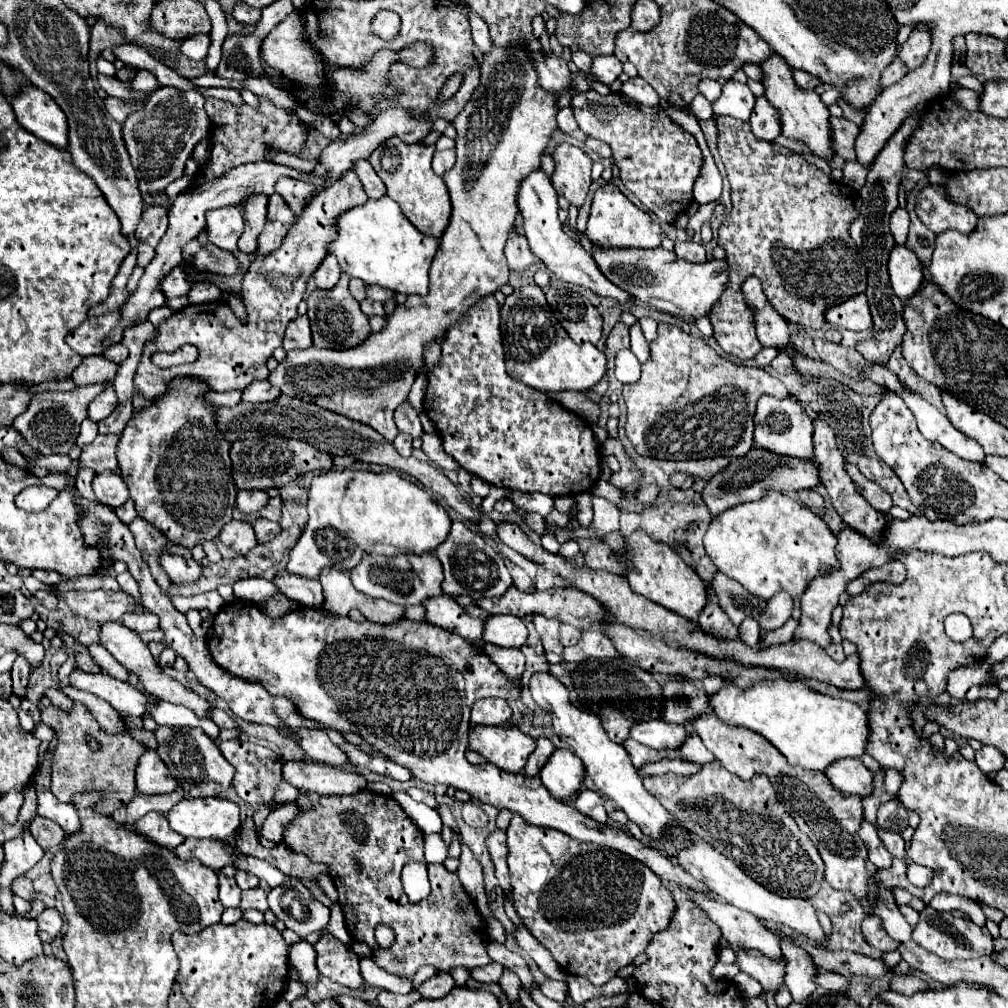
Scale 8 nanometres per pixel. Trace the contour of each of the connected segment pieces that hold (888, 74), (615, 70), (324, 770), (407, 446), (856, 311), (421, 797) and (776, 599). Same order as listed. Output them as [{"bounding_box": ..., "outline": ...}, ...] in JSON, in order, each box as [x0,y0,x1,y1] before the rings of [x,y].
[{"bounding_box":[881,58,907,88],"outline":[[[897,58],[897,60],[895,60],[891,66],[887,66],[887,70],[883,72],[883,76],[881,76],[881,86],[887,88],[887,86],[899,82],[905,74],[907,74],[907,66]]]},{"bounding_box":[593,54,623,84],"outline":[[[615,54],[593,58],[593,74],[597,76],[599,82],[611,84],[611,82],[615,82],[619,78],[621,72],[623,72],[623,64],[617,60]]]},{"bounding_box":[283,760,367,796],"outline":[[[301,760],[285,762],[283,778],[295,788],[305,788],[323,796],[355,794],[367,786],[367,780],[353,770],[319,766],[319,764],[301,762]]]},{"bounding_box":[393,434,411,456],"outline":[[[397,434],[397,438],[393,440],[393,446],[401,456],[411,456],[411,436],[409,434]]]},{"bounding_box":[825,294,873,332],"outline":[[[865,294],[853,296],[851,300],[845,300],[843,304],[835,306],[835,308],[827,308],[825,320],[827,320],[831,326],[847,328],[847,330],[855,330],[855,332],[867,330],[867,328],[871,328],[871,324],[873,324]]]},{"bounding_box":[407,786,439,808],"outline":[[[417,786],[409,788],[409,790],[407,790],[407,794],[409,794],[413,800],[423,802],[423,804],[427,804],[427,806],[431,806],[431,808],[437,808],[437,806],[439,806],[439,804],[437,804],[437,800],[435,800],[435,796],[433,796],[431,792],[421,790],[421,788],[417,788]]]},{"bounding_box":[757,592,793,630],"outline":[[[777,592],[773,598],[767,600],[767,608],[757,622],[763,630],[777,630],[791,618],[791,610],[793,598],[787,592]]]}]

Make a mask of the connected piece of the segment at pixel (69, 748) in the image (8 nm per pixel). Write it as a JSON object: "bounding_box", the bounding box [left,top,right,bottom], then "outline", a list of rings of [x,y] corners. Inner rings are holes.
{"bounding_box":[41,704,145,814],"outline":[[[77,704],[73,712],[65,712],[53,706],[47,706],[41,712],[41,722],[51,726],[57,734],[57,746],[55,746],[55,762],[51,772],[51,792],[61,802],[71,802],[71,796],[75,792],[83,790],[99,790],[103,794],[103,800],[99,802],[99,812],[113,814],[117,808],[127,806],[135,796],[135,768],[139,756],[145,752],[145,748],[133,740],[131,736],[109,736],[105,734],[91,712],[85,710],[85,706]],[[85,736],[93,736],[99,742],[99,750],[91,750]]]}

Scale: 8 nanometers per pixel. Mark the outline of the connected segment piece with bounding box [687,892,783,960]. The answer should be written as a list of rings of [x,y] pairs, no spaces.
[[[687,892],[699,908],[707,912],[707,916],[721,928],[721,934],[729,940],[731,948],[755,948],[769,956],[771,960],[783,960],[779,938],[765,928],[755,916],[749,912],[743,912],[719,898],[709,898],[705,894]]]

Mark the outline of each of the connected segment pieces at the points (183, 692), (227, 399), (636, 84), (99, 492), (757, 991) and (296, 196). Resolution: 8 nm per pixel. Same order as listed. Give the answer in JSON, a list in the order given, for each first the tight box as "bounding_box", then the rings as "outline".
[{"bounding_box":[101,622,213,718],"outline":[[[105,622],[105,624],[101,626],[101,644],[115,656],[115,660],[117,660],[119,664],[123,664],[123,666],[127,668],[127,672],[133,672],[133,674],[139,676],[141,688],[143,688],[145,692],[149,692],[151,696],[157,696],[157,698],[161,698],[161,700],[187,706],[187,708],[193,710],[199,718],[211,718],[213,706],[211,706],[205,698],[201,698],[201,696],[195,694],[191,688],[187,688],[187,686],[183,686],[181,682],[177,682],[175,678],[167,676],[167,674],[159,668],[157,659],[165,648],[164,643],[150,642],[148,644],[149,648],[147,648],[147,644],[139,638],[139,634],[137,634],[137,632],[131,632],[131,630],[125,628],[121,622]]]},{"bounding_box":[203,390,242,406],"outline":[[[232,390],[229,392],[208,391],[203,398],[216,406],[235,406],[241,401],[242,391]]]},{"bounding_box":[621,76,659,106],"outline":[[[639,76],[637,78],[629,78],[623,88],[621,88],[621,94],[625,94],[627,98],[631,98],[633,102],[639,102],[643,106],[657,106],[659,104],[659,96],[655,90],[651,90],[651,86],[641,80]]]},{"bounding_box":[93,472,129,508],"outline":[[[117,472],[97,474],[93,478],[93,492],[97,496],[97,502],[103,502],[111,508],[119,508],[129,500],[129,490]]]},{"bounding_box":[733,972,763,998],"outline":[[[739,972],[739,974],[733,978],[733,982],[735,982],[735,984],[737,984],[737,988],[743,992],[743,996],[745,996],[745,998],[761,996],[761,994],[763,994],[761,984],[759,984],[759,982],[755,982],[755,978],[747,976],[745,972]]]},{"bounding_box":[275,178,317,216],"outline":[[[279,178],[275,184],[275,192],[281,194],[289,208],[299,216],[303,212],[303,208],[307,206],[307,202],[317,194],[313,184],[301,182],[301,180],[293,180],[293,178]]]}]

